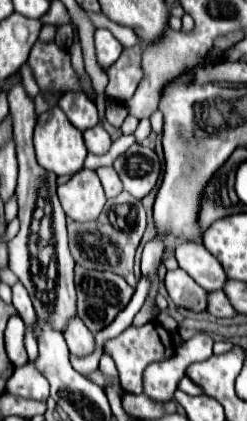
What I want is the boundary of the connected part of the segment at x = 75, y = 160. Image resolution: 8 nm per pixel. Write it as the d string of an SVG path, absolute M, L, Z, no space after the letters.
M51 107L49 111L41 113L35 125L35 153L37 153L37 163L55 173L55 175L75 175L83 169L85 157L87 157L87 147L81 137L81 131L71 125L71 121L65 117L65 113L59 107Z

